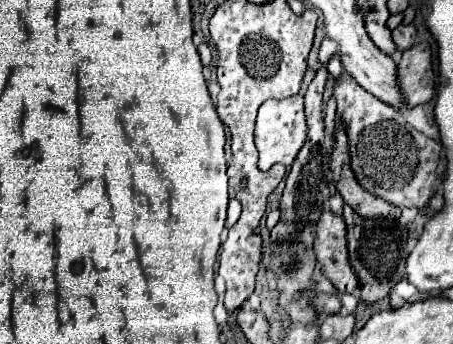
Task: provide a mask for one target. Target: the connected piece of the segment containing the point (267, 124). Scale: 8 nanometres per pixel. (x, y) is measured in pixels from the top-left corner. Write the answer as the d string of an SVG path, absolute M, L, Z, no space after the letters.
M301 95L283 99L283 101L275 101L275 99L265 101L259 107L257 125L255 125L255 147L259 151L257 167L261 171L271 169L271 165L275 165L275 163L283 163L289 167L293 163L297 151L303 147L305 135L307 135L307 123L305 123Z

